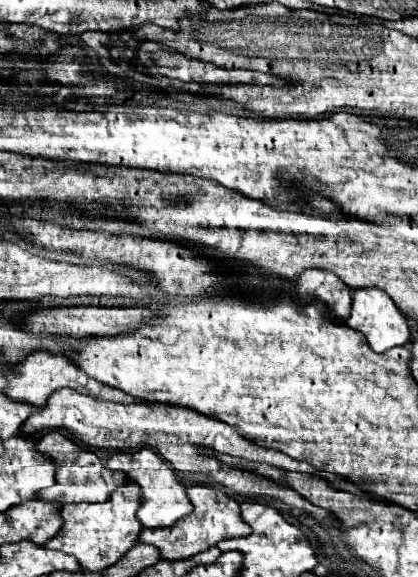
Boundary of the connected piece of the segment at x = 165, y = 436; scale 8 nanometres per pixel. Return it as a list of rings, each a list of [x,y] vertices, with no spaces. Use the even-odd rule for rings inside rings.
[[[61,388],[59,392],[53,392],[51,400],[47,400],[47,404],[39,412],[33,412],[23,422],[23,430],[19,434],[21,436],[35,436],[35,434],[53,432],[53,430],[71,432],[83,444],[103,448],[103,450],[129,452],[129,450],[145,446],[145,448],[151,448],[151,450],[159,452],[159,456],[163,456],[175,470],[205,472],[209,476],[223,476],[223,486],[233,490],[235,494],[269,496],[269,498],[283,500],[291,508],[309,508],[309,504],[307,502],[303,504],[303,498],[295,490],[285,488],[285,486],[281,486],[277,482],[271,482],[263,476],[257,476],[253,472],[229,468],[229,466],[221,464],[215,458],[203,458],[199,454],[199,448],[213,448],[217,452],[231,454],[231,456],[241,456],[241,458],[247,458],[247,460],[253,460],[253,462],[267,462],[267,464],[273,464],[273,466],[281,468],[281,470],[311,472],[313,468],[309,464],[291,460],[283,452],[261,448],[261,446],[253,444],[251,440],[239,436],[239,432],[235,428],[231,428],[229,424],[207,418],[199,412],[193,412],[191,408],[169,406],[169,404],[143,404],[143,402],[141,404],[103,402],[103,400],[95,400],[91,396],[83,396],[79,392],[71,392],[71,388]]]

